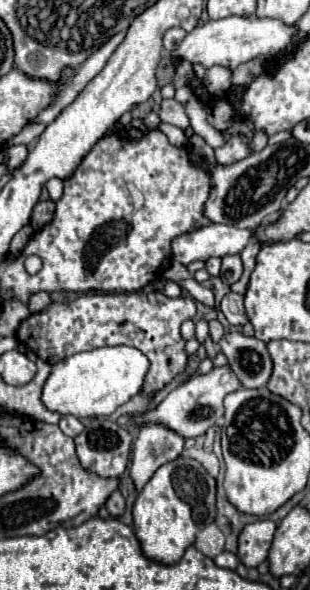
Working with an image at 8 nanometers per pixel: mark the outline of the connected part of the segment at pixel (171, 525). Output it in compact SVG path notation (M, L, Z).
M178 456L154 472L154 476L138 494L132 516L144 554L162 564L174 564L182 558L184 550L194 544L196 534L214 522L216 480L198 460Z

